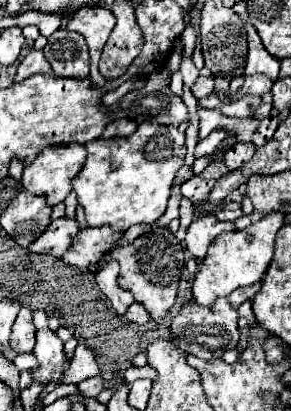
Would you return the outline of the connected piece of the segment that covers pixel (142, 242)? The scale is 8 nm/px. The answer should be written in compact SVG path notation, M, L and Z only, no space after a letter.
M155 228L155 232L147 232L143 236L139 236L137 240L133 240L127 246L115 246L99 264L95 264L91 268L93 274L97 274L97 268L101 268L101 264L105 264L105 260L117 260L121 266L121 276L117 278L117 284L121 284L121 288L129 290L137 302L141 302L153 320L161 320L169 314L169 310L175 304L177 298L177 286L179 286L179 278L183 274L185 268L185 254L183 248L175 236L175 232L171 232L171 228Z

